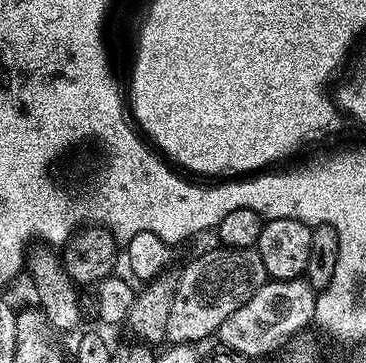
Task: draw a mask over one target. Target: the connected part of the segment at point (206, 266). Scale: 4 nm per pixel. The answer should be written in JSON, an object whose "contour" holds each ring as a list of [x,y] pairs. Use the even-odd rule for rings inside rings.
{"contour":[[[216,246],[210,252],[197,256],[177,276],[177,289],[171,302],[171,314],[167,317],[167,337],[175,344],[193,344],[197,340],[212,337],[255,294],[255,290],[262,288],[267,282],[263,258],[259,258],[256,247],[252,248],[227,248]]]}

